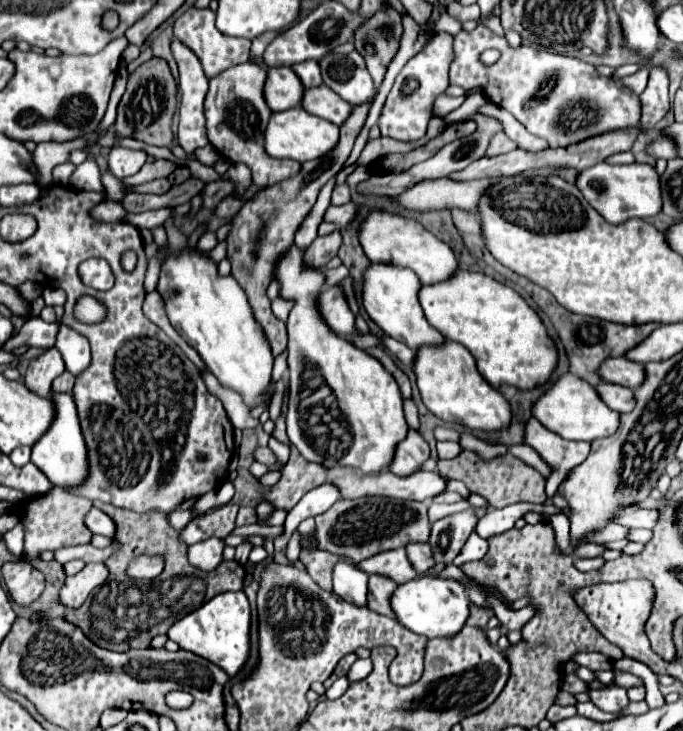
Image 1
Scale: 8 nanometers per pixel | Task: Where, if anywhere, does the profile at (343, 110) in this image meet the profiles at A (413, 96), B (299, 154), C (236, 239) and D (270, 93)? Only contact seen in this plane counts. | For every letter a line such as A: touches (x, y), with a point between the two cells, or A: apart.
A: apart
B: touches (318, 116)
C: touches (348, 117)
D: touches (301, 97)

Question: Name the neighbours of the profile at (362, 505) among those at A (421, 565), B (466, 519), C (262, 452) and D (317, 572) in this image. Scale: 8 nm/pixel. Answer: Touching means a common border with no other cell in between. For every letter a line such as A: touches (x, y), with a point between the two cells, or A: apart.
A: touches (415, 542)
B: touches (430, 532)
C: apart
D: touches (328, 551)

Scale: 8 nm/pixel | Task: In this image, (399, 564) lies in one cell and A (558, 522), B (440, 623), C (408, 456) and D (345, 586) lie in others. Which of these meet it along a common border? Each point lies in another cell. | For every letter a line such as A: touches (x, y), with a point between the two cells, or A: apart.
A: apart
B: touches (408, 581)
C: apart
D: touches (363, 570)

